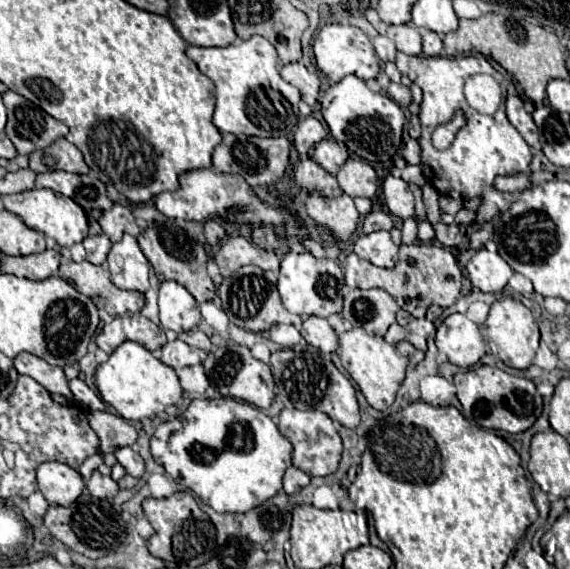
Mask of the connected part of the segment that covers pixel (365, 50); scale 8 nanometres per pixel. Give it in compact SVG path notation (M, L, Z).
M338 23L324 25L318 31L312 47L314 47L314 55L316 55L318 69L324 75L328 75L332 81L340 81L346 75L356 75L356 77L368 81L368 79L374 79L378 75L378 71L380 71L380 59L374 53L372 41L358 27L338 25Z

